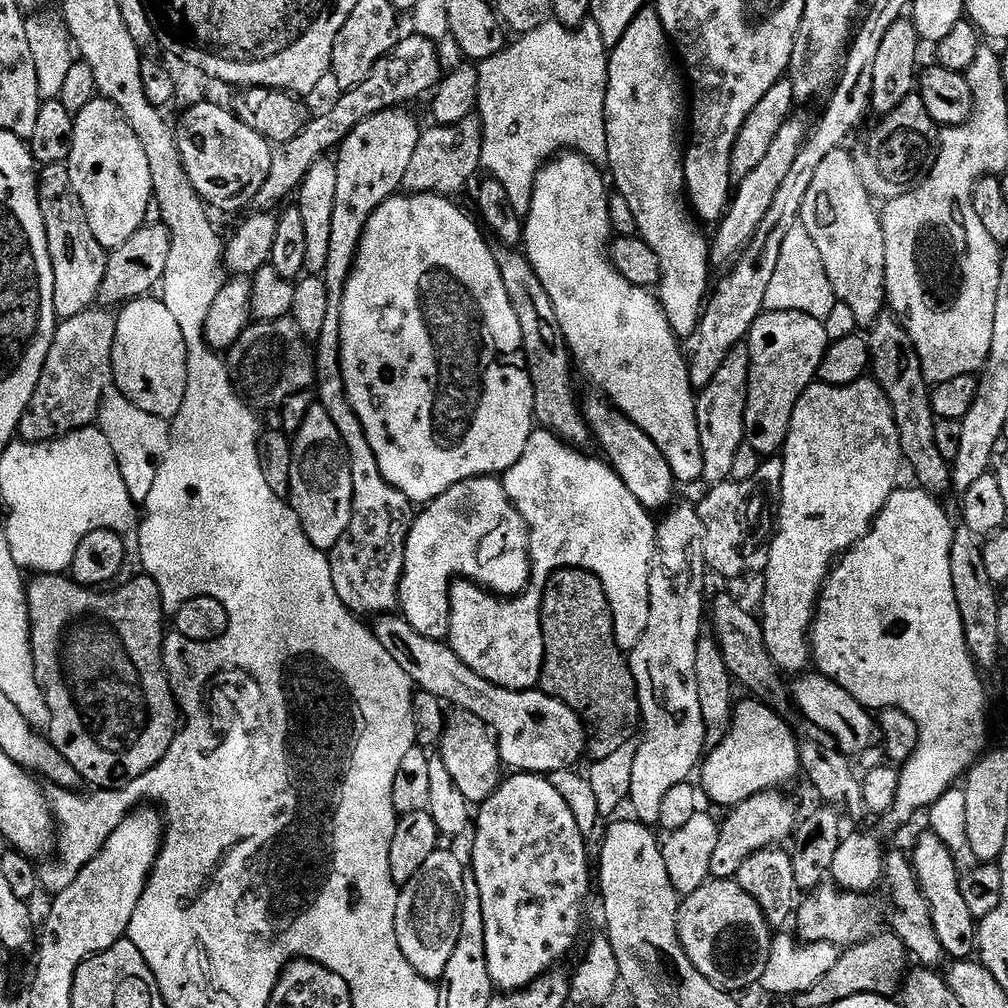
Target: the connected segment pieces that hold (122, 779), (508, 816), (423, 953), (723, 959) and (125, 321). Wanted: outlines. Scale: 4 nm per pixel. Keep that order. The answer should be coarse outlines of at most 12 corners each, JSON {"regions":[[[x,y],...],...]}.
{"regions":[[[26,588],[47,739],[93,789],[162,762],[182,713],[165,593]],[[547,775],[474,816],[486,966],[501,993],[571,950],[586,834]],[[430,854],[400,888],[398,946],[443,981],[462,934],[465,875]],[[735,879],[687,893],[690,962],[733,994],[759,985],[774,930]],[[163,299],[119,309],[112,378],[171,421],[186,398],[184,328]]]}

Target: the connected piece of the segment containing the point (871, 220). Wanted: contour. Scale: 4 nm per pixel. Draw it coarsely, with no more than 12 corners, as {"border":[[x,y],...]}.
{"border":[[830,150],[799,223],[837,301],[871,326],[888,246],[855,158]]}

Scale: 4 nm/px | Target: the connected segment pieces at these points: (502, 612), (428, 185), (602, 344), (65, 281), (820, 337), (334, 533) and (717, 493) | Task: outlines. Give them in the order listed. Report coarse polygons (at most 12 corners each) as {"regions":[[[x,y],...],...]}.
{"regions":[[[533,430],[502,476],[532,577],[449,590],[447,643],[498,686],[544,665],[548,579],[585,568],[631,654],[657,521],[611,464]],[[476,114],[420,133],[402,188],[452,198],[481,171]],[[540,169],[522,251],[575,367],[704,474],[686,352],[612,264],[610,184]],[[67,163],[38,187],[56,319],[97,303],[108,252]],[[761,312],[748,331],[744,438],[783,449],[830,343],[823,320]],[[319,402],[291,437],[287,499],[331,553],[352,517],[346,442]],[[711,485],[698,503],[704,563],[720,576],[763,573],[757,485]]]}

